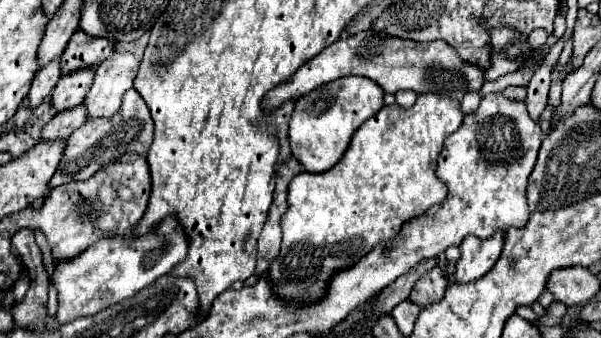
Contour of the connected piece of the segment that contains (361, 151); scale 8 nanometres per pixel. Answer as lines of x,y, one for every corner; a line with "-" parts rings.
418,94
412,108
402,108
398,104
384,106
366,124
362,124
346,148
342,160
326,172
312,174
302,172
288,186
288,212
282,216
282,248
268,268
268,278
274,292
288,302
312,302
326,294
326,284
330,276
356,264
366,256
376,244
394,238
402,224
410,218
422,216
430,206
442,204
446,198
446,188
438,182
434,174
434,162
444,146
448,134
456,132
462,124
462,108
458,100
444,98
440,94

